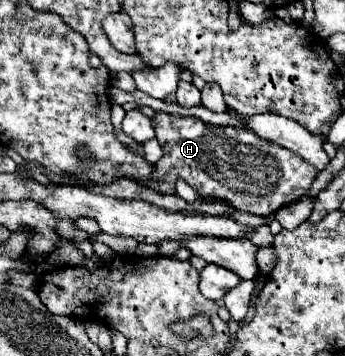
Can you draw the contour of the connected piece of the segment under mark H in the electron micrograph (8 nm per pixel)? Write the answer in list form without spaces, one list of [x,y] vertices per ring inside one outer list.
[[[156,112],[154,120],[158,124],[156,138],[162,146],[162,158],[154,164],[154,174],[148,182],[160,194],[176,194],[176,180],[182,178],[202,198],[224,200],[236,210],[270,216],[306,194],[318,174],[298,154],[258,138],[248,128],[206,126],[200,118],[182,118],[164,112]]]

